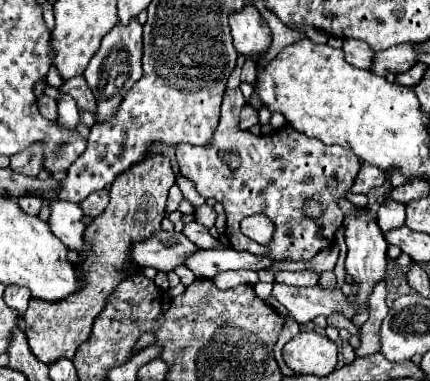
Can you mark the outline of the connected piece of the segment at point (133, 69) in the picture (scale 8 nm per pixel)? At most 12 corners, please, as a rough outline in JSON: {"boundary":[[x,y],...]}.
{"boundary":[[114,26],[84,78],[96,124],[142,78],[142,26]]}

